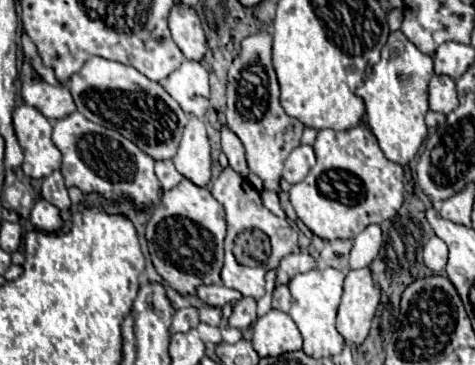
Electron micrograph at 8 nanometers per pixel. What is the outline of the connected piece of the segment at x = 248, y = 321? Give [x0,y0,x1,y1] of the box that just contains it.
[228,297,258,331]

